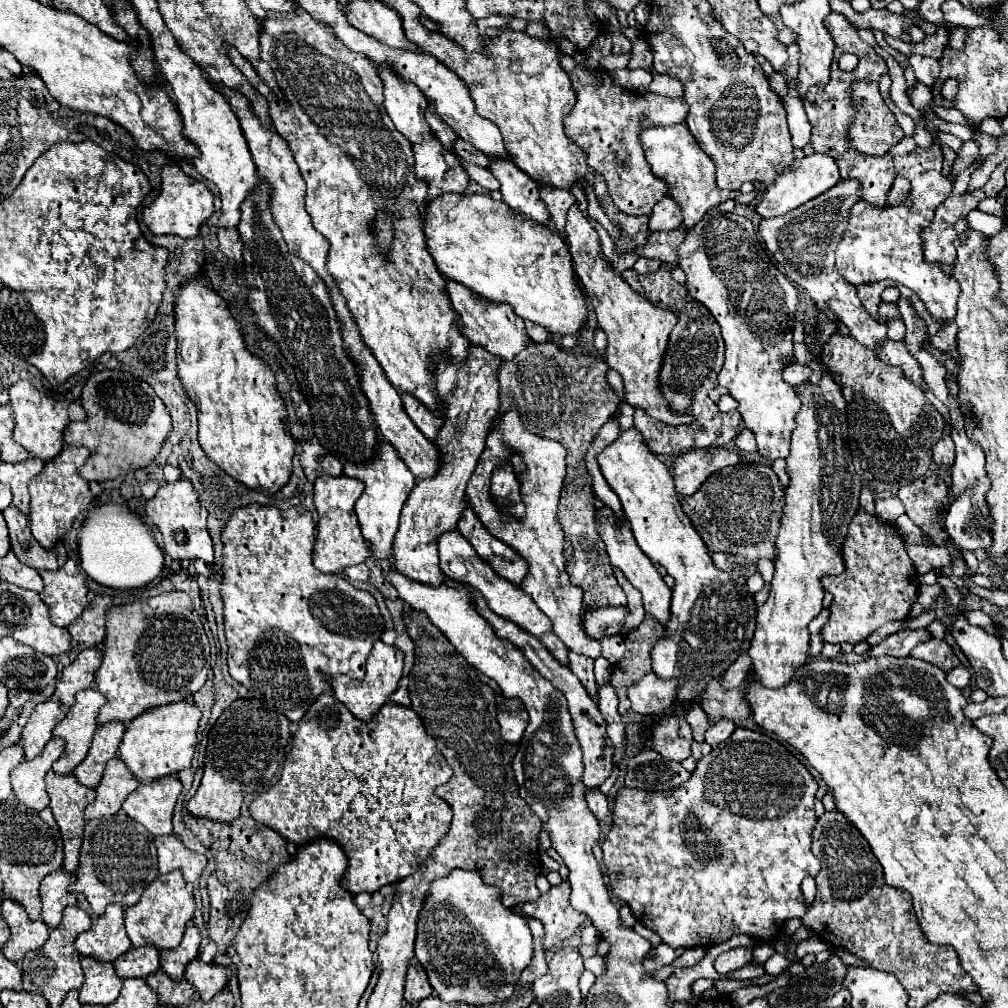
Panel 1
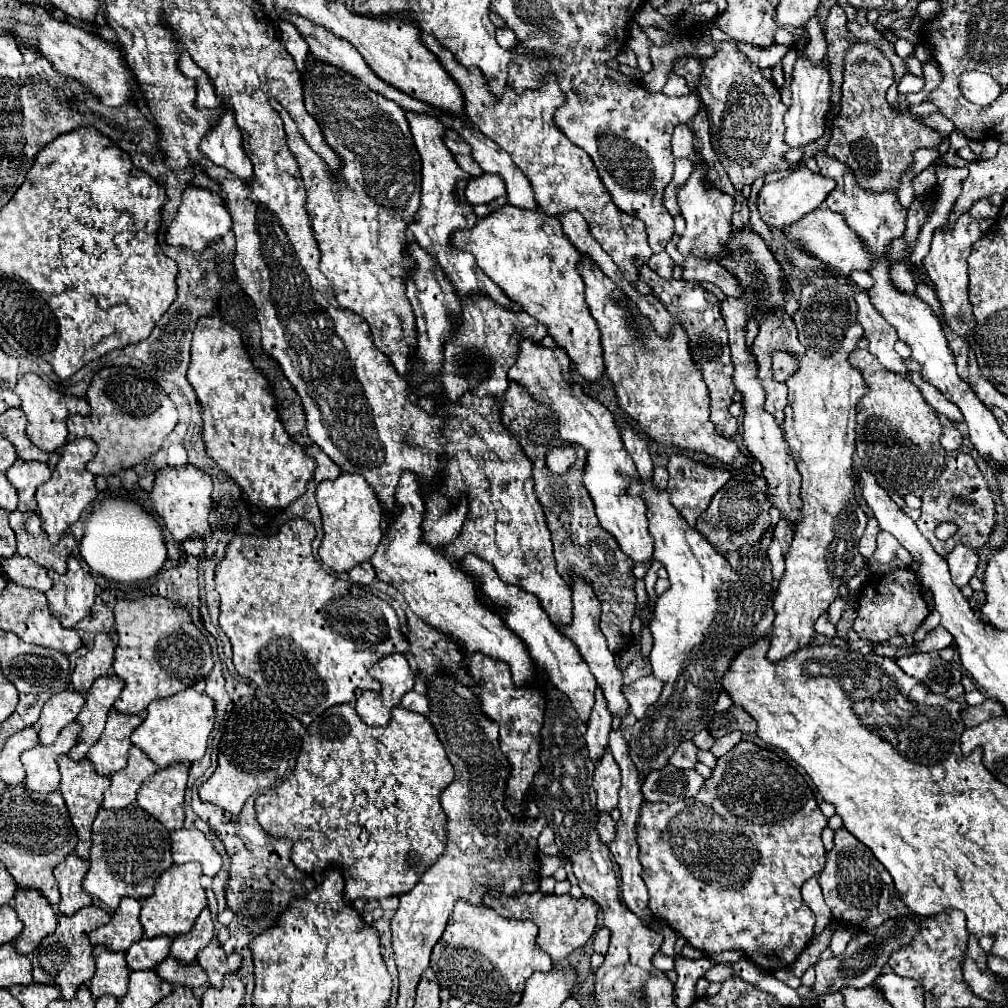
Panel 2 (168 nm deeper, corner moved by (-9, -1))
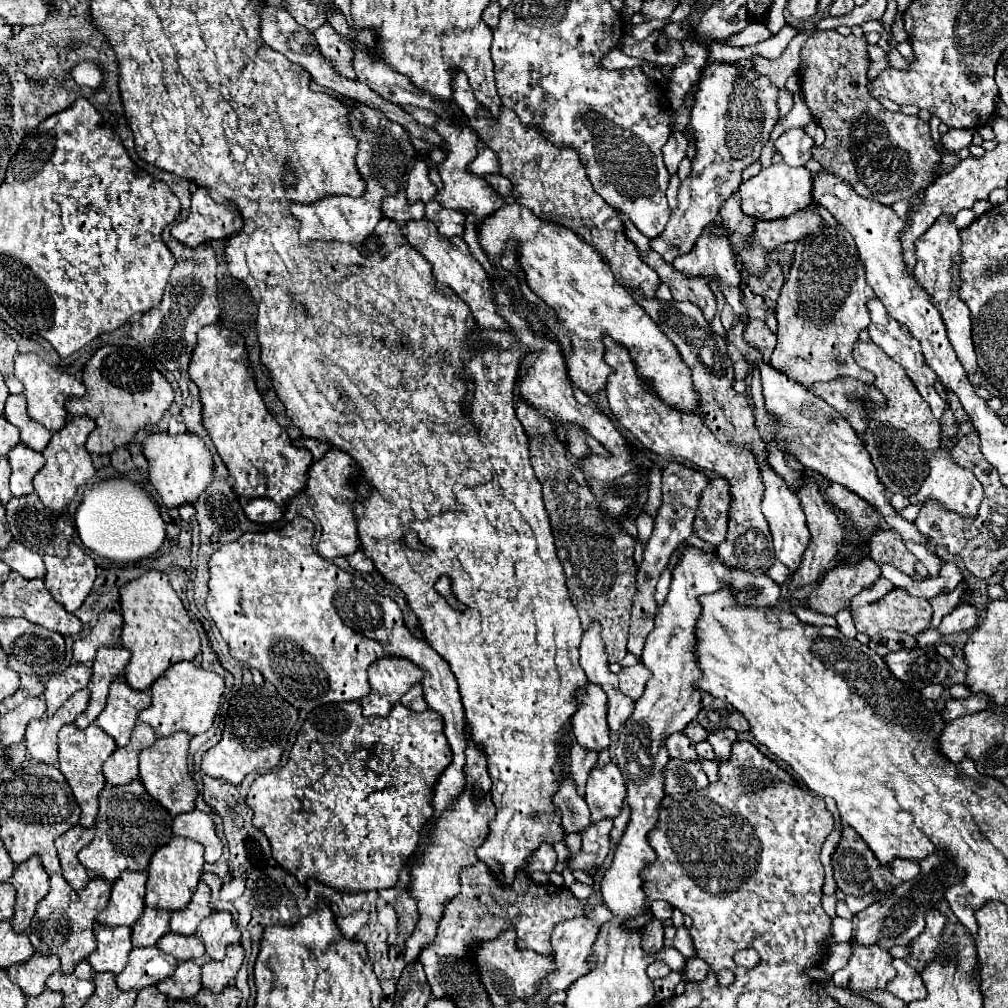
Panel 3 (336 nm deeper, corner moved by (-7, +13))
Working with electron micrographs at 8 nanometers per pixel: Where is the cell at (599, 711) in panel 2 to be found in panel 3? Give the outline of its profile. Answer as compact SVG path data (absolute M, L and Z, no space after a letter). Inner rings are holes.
M577 741L571 743L569 747L569 753L567 753L567 759L569 759L569 769L571 769L571 775L573 779L577 781L577 791L583 795L583 783L587 781L589 777L589 771L593 769L593 765L597 763L599 759L599 753L597 751L591 751L583 745L579 745Z

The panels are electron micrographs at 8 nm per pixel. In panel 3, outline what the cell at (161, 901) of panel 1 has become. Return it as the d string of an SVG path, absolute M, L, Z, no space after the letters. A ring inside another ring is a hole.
M173 837L167 845L163 845L163 849L159 849L159 853L155 853L155 857L151 857L151 865L147 867L145 905L151 909L163 909L167 913L185 909L199 885L203 865L203 845L183 837Z

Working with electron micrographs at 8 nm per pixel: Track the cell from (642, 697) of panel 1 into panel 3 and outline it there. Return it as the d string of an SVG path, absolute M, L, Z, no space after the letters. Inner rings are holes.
M637 663L633 667L623 667L619 671L619 689L627 697L637 701L643 695L643 689L649 679L651 679L651 671L647 671L647 667L643 663Z

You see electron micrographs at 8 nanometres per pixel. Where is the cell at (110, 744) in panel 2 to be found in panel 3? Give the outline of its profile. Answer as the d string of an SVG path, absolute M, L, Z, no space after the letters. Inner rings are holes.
M117 677L109 687L107 705L95 719L95 725L113 737L117 747L125 747L137 723L137 715L147 705L151 705L149 691L133 691L121 677Z

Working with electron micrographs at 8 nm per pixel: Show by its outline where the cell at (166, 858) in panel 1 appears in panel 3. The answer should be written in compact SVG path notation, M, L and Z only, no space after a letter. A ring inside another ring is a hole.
M189 811L181 813L173 821L173 835L197 841L205 847L205 861L215 863L223 853L223 843L215 833L215 825L211 817L203 811Z

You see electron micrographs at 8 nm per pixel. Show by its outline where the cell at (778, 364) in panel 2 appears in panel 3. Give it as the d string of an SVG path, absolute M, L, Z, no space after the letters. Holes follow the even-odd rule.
M749 321L745 337L763 353L763 361L771 359L771 353L775 349L775 333L769 331L769 327L763 321Z

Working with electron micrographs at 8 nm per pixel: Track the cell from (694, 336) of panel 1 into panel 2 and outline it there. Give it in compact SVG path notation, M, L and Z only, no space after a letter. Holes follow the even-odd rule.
M645 263L639 271L641 279L653 289L653 295L675 315L681 319L683 329L687 331L689 337L689 347L691 347L691 357L697 363L697 367L703 373L703 379L709 387L709 395L711 395L711 421L715 423L715 429L719 435L723 437L733 437L737 433L737 419L729 413L729 405L733 403L733 395L735 395L735 385L733 385L733 361L731 361L731 351L729 351L729 343L727 343L727 327L725 321L721 317L721 303L719 299L709 293L707 289L703 289L703 285L699 283L691 283L691 281L665 281L661 279L657 273L653 273L649 269L649 265Z

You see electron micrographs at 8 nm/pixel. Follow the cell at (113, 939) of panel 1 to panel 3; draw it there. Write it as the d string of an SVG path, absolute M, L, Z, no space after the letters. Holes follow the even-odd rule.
M121 873L119 881L111 887L111 899L105 911L97 915L97 923L101 925L127 925L131 927L145 909L145 873Z

